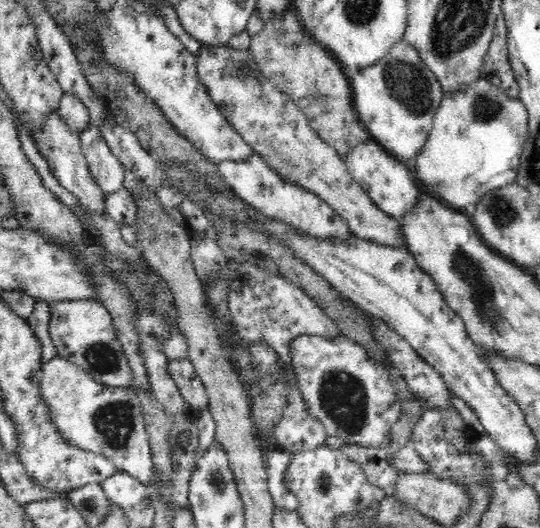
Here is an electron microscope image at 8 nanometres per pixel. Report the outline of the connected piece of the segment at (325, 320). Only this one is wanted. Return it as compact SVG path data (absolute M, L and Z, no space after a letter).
M240 264L231 275L228 303L236 337L243 345L266 342L285 362L290 362L290 342L302 334L316 334L326 339L341 337L337 323L299 286L290 280L252 264Z

